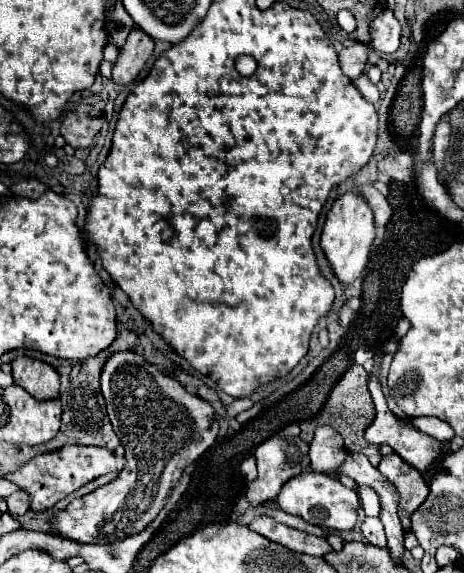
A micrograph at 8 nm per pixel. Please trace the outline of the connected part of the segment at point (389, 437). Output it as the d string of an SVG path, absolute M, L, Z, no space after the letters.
M375 349L374 371L372 371L372 375L368 377L368 389L370 389L370 393L372 393L372 401L374 401L374 405L376 405L376 417L374 417L372 425L366 429L364 439L366 439L368 443L374 443L374 445L380 445L380 443L390 445L390 447L392 447L392 449L394 449L394 451L396 451L396 453L398 453L408 465L412 465L412 467L418 469L420 473L426 473L426 471L436 463L436 459L440 457L440 447L442 447L442 445L440 445L438 439L434 439L434 437L430 437L430 435L418 431L412 423L408 423L408 421L396 417L396 415L388 409L388 405L386 405L386 397L384 397L382 387L380 387L380 381L378 381L378 371L380 371L382 355L384 355L382 349Z

